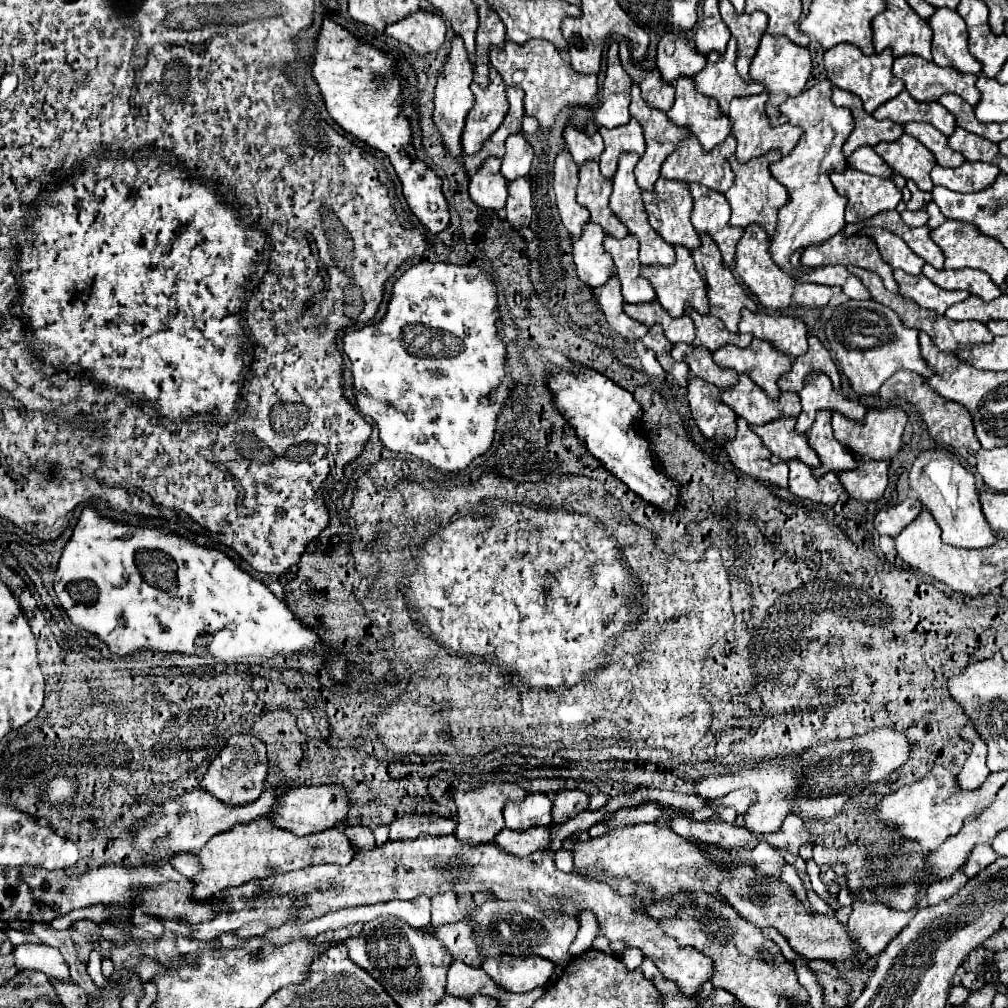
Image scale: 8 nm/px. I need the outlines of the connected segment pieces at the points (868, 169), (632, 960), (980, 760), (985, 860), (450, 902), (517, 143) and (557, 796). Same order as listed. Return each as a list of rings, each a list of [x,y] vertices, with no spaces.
[[[860,147],[858,151],[854,151],[854,155],[848,159],[848,165],[854,169],[860,169],[864,173],[878,175],[878,177],[890,177],[892,175],[888,165],[874,153],[872,147]]]
[[[634,947],[626,949],[626,951],[620,955],[620,959],[622,959],[622,963],[626,963],[628,969],[638,969],[638,967],[642,965],[642,961],[644,961],[642,951],[638,951],[638,949],[634,949]]]
[[[972,729],[972,753],[964,765],[964,769],[960,771],[958,779],[962,783],[962,787],[966,789],[974,789],[978,785],[982,785],[982,781],[990,775],[990,769],[986,767],[986,743],[980,739],[980,735],[976,733],[976,729]]]
[[[986,845],[974,847],[974,851],[970,853],[970,857],[966,861],[966,867],[962,871],[964,871],[964,875],[974,877],[974,875],[978,875],[978,871],[982,871],[990,863],[994,863],[994,859],[998,859],[998,855],[994,855],[992,847],[986,847]]]
[[[448,891],[448,893],[432,897],[432,925],[434,927],[440,927],[442,923],[456,923],[462,919],[464,917],[458,907],[456,893]]]
[[[510,135],[506,139],[506,155],[502,159],[502,175],[508,183],[518,177],[526,177],[532,163],[532,147],[522,135]]]
[[[560,789],[552,795],[552,819],[554,823],[564,823],[584,811],[588,805],[588,795],[580,789]]]

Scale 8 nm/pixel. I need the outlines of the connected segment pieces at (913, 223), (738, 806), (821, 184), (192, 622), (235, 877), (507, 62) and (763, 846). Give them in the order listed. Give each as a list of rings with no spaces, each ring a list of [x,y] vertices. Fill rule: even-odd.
[[[905,210],[900,214],[901,219],[910,227],[919,227],[923,226],[924,223],[927,223],[929,216],[923,211],[908,211]]]
[[[742,789],[742,791],[732,791],[732,793],[728,793],[726,797],[722,797],[718,801],[712,801],[712,805],[714,807],[728,805],[728,807],[734,807],[738,811],[738,815],[744,815],[746,813],[746,807],[752,803],[752,799],[754,799],[754,791]]]
[[[822,79],[814,87],[802,91],[800,95],[786,99],[780,109],[782,115],[788,117],[790,125],[798,125],[804,129],[804,135],[788,157],[782,157],[778,163],[770,165],[774,179],[782,183],[790,195],[788,205],[778,211],[778,225],[776,235],[770,241],[770,253],[772,259],[786,273],[798,275],[798,271],[792,271],[788,257],[800,247],[826,241],[828,237],[842,231],[846,225],[844,221],[846,199],[834,191],[834,185],[830,183],[830,171],[842,173],[846,169],[842,145],[854,129],[854,119],[850,115],[850,109],[836,107],[832,103],[832,83],[828,79]],[[818,207],[824,207],[824,211],[818,213]]]
[[[84,507],[72,531],[72,537],[64,545],[54,579],[54,591],[72,623],[80,629],[96,633],[114,655],[128,655],[136,649],[158,649],[198,655],[208,653],[222,661],[230,661],[254,655],[268,659],[288,657],[300,651],[306,655],[322,657],[324,667],[334,681],[344,681],[346,677],[346,661],[342,657],[330,655],[320,645],[318,635],[310,627],[304,627],[298,619],[294,619],[286,603],[280,601],[266,585],[262,585],[250,573],[242,571],[236,561],[224,555],[220,549],[192,543],[176,535],[174,531],[168,531],[166,527],[132,527],[100,515],[96,507]],[[144,549],[160,549],[176,561],[176,587],[172,591],[158,589],[140,575],[136,553]]]
[[[258,817],[248,825],[236,825],[230,831],[214,835],[202,847],[202,851],[198,851],[198,859],[204,871],[198,873],[198,877],[194,879],[198,887],[194,889],[192,897],[206,899],[218,891],[224,891],[226,887],[238,887],[254,879],[266,879],[266,875],[272,873],[288,873],[310,865],[322,865],[322,863],[348,865],[354,855],[356,851],[352,849],[348,837],[338,829],[328,829],[322,833],[298,837],[286,829],[274,827],[274,823],[270,823],[270,817]]]
[[[530,39],[524,45],[514,45],[512,41],[506,41],[502,49],[490,51],[490,63],[502,75],[506,85],[518,85],[524,89],[526,115],[534,117],[544,131],[550,131],[550,127],[556,123],[558,113],[562,113],[564,109],[584,107],[594,111],[598,91],[596,75],[576,73],[570,65],[566,65],[558,49],[544,39]]]
[[[763,841],[751,851],[751,855],[756,868],[763,875],[780,879],[781,869],[785,861],[777,853],[775,846]]]

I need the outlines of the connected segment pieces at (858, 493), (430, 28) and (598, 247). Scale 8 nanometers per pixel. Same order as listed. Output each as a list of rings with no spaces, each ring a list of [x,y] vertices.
[[[860,461],[854,471],[838,473],[838,479],[850,499],[860,503],[876,501],[888,485],[888,461]]]
[[[420,9],[418,13],[402,19],[400,23],[388,25],[386,35],[400,43],[406,43],[410,49],[424,57],[428,53],[436,53],[444,45],[446,25],[438,15]]]
[[[586,223],[582,235],[574,239],[574,263],[576,271],[582,283],[586,283],[590,289],[602,287],[612,275],[614,275],[614,263],[612,257],[602,247],[604,233],[600,225]]]

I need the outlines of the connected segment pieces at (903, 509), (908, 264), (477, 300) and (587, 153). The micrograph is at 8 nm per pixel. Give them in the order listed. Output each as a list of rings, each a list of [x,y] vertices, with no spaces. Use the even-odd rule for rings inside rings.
[[[906,499],[900,505],[894,505],[890,509],[882,509],[874,517],[874,527],[880,535],[896,537],[908,523],[912,523],[922,511],[922,505],[918,499]]]
[[[872,227],[870,237],[876,241],[878,251],[882,253],[882,259],[892,269],[902,269],[904,273],[910,273],[910,275],[922,273],[924,261],[914,251],[910,251],[910,247],[898,235]]]
[[[420,261],[410,265],[394,283],[392,287],[392,297],[388,301],[388,309],[384,317],[378,323],[364,325],[354,331],[344,333],[344,353],[350,359],[350,371],[352,371],[352,385],[354,385],[354,397],[364,415],[368,415],[374,425],[378,425],[380,431],[380,441],[386,449],[396,451],[396,453],[406,453],[414,455],[422,461],[428,461],[430,465],[442,469],[442,471],[460,471],[464,469],[474,457],[486,453],[494,439],[496,431],[496,415],[500,413],[504,401],[510,395],[510,387],[514,381],[504,375],[504,345],[496,337],[496,321],[500,319],[498,315],[498,305],[496,305],[496,287],[488,279],[486,273],[482,273],[478,267],[470,265],[450,265],[450,263],[430,263],[430,261]]]
[[[572,125],[566,127],[564,139],[566,139],[568,151],[570,151],[572,159],[576,161],[576,165],[586,163],[588,159],[598,159],[602,155],[602,151],[604,151],[604,143],[602,143],[600,135],[586,137],[584,133],[576,131]]]

